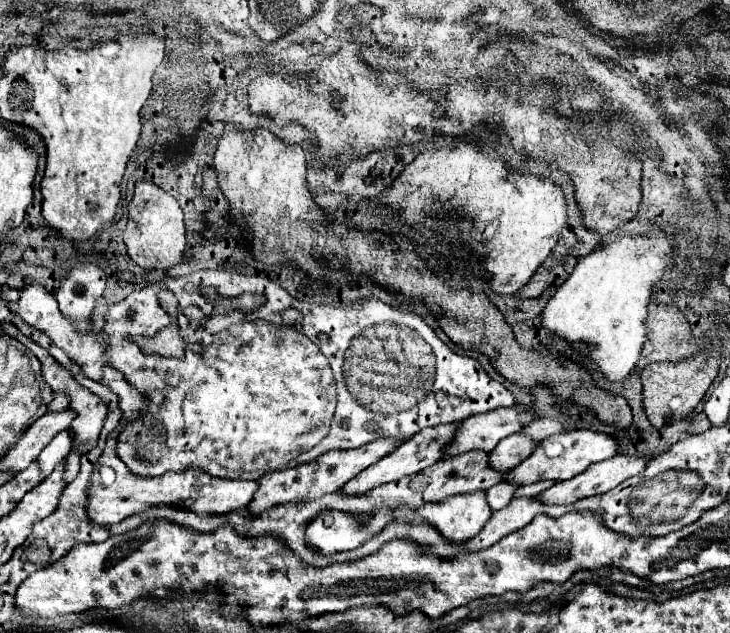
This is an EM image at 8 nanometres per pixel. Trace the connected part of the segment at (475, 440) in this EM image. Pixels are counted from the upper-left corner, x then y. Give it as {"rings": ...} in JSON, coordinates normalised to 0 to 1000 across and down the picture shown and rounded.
{"rings":[[[704,638],[699,645],[679,645],[663,654],[649,654],[630,670],[625,692],[611,708],[611,717],[622,720],[649,708],[671,714],[688,692],[712,682],[729,664],[734,664],[734,654],[712,638]]]}

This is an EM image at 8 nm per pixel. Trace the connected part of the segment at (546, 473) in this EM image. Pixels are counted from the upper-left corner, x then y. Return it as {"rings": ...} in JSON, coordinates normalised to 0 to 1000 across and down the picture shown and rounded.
{"rings":[[[781,679],[775,686],[751,689],[740,698],[737,711],[721,724],[721,730],[710,733],[704,742],[696,746],[696,761],[712,768],[712,765],[729,765],[740,758],[781,758],[789,749],[797,749],[808,733],[833,727],[844,720],[849,711],[849,695],[825,682],[814,679]]]}

